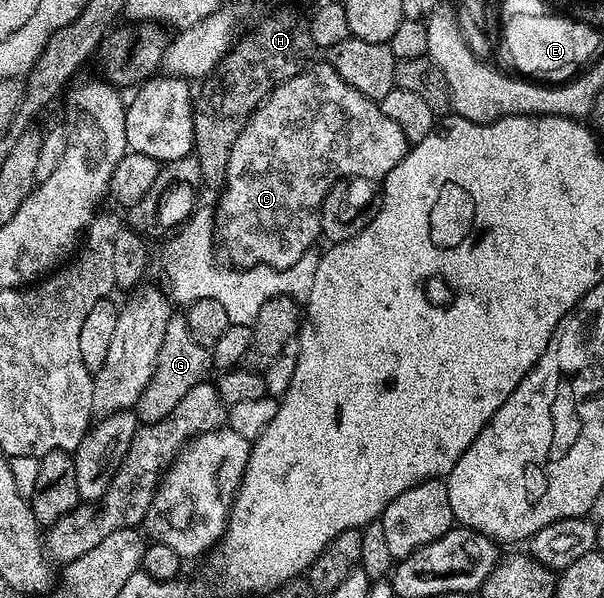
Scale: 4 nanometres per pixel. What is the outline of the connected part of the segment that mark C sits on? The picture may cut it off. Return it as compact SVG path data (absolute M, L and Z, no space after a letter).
M315 64L282 82L257 106L230 150L224 186L219 193L220 205L214 208L214 224L219 235L220 232L224 235L224 248L233 265L294 266L302 254L313 251L312 243L321 239L320 207L336 181L349 180L352 176L383 181L408 153L410 145L402 126L386 118L377 101L354 90L331 64Z

